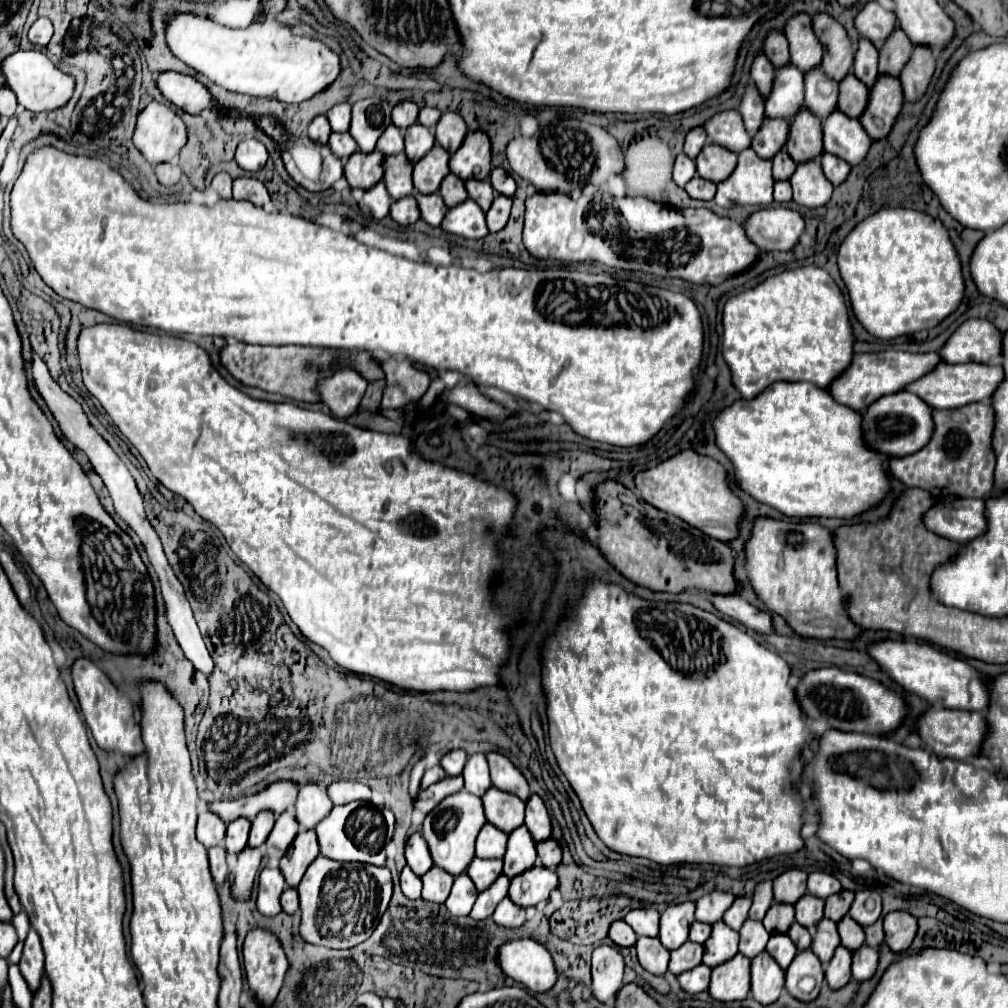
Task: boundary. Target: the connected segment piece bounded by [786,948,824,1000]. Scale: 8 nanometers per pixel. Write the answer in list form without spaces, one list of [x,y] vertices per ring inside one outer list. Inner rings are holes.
[[[810,948],[800,950],[794,956],[794,962],[786,968],[786,990],[798,1000],[810,1000],[808,994],[802,994],[798,990],[798,980],[802,976],[814,976],[818,982],[822,982],[822,978],[824,978],[824,968],[822,968],[820,960],[812,954]]]

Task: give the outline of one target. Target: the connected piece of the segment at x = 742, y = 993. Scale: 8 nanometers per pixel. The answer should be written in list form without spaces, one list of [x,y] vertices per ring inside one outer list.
[[[738,952],[734,958],[712,968],[708,994],[714,1000],[722,1002],[744,1000],[748,996],[748,990],[750,990],[750,958]]]

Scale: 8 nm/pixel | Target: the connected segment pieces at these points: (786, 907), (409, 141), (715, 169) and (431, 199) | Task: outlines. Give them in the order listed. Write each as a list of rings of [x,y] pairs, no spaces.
[[[774,902],[770,906],[770,910],[766,912],[764,920],[762,920],[764,928],[770,934],[786,932],[792,922],[794,922],[794,906],[792,904],[782,904],[782,902]]]
[[[412,124],[408,130],[406,130],[406,156],[410,158],[410,162],[418,162],[424,154],[430,152],[430,148],[434,146],[434,136],[428,128],[424,128],[422,124]]]
[[[708,142],[696,156],[698,174],[710,182],[722,182],[728,174],[732,174],[734,166],[736,166],[736,154],[712,142]]]
[[[414,194],[418,208],[420,208],[420,216],[422,220],[426,220],[430,226],[440,226],[444,214],[446,214],[446,206],[440,198],[440,194]]]

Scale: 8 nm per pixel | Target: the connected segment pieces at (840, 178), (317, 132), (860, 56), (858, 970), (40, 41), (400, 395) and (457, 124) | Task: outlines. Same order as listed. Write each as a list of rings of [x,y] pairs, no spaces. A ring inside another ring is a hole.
[[[822,152],[822,154],[820,154],[820,164],[822,164],[822,168],[824,168],[826,178],[828,178],[834,186],[840,184],[840,182],[844,182],[844,178],[846,178],[848,172],[850,172],[850,164],[848,164],[846,160],[842,160],[842,158],[834,156],[834,154],[828,154],[828,152]]]
[[[316,116],[308,128],[308,136],[318,142],[318,144],[326,144],[328,142],[328,136],[330,136],[330,124],[326,120],[326,116]]]
[[[858,38],[858,50],[854,56],[852,72],[868,88],[874,84],[874,78],[878,76],[878,48],[866,38]]]
[[[860,946],[852,952],[852,976],[856,980],[868,980],[872,978],[878,964],[878,952],[870,946]]]
[[[38,18],[28,30],[28,40],[36,46],[46,46],[50,38],[52,38],[52,22],[48,18]]]
[[[384,358],[382,372],[386,374],[386,386],[381,401],[384,409],[398,408],[399,405],[402,409],[410,402],[418,402],[430,384],[428,374],[416,370],[412,362],[406,362],[404,358]]]
[[[444,112],[436,126],[436,142],[448,152],[454,154],[466,136],[466,122],[454,112]]]

